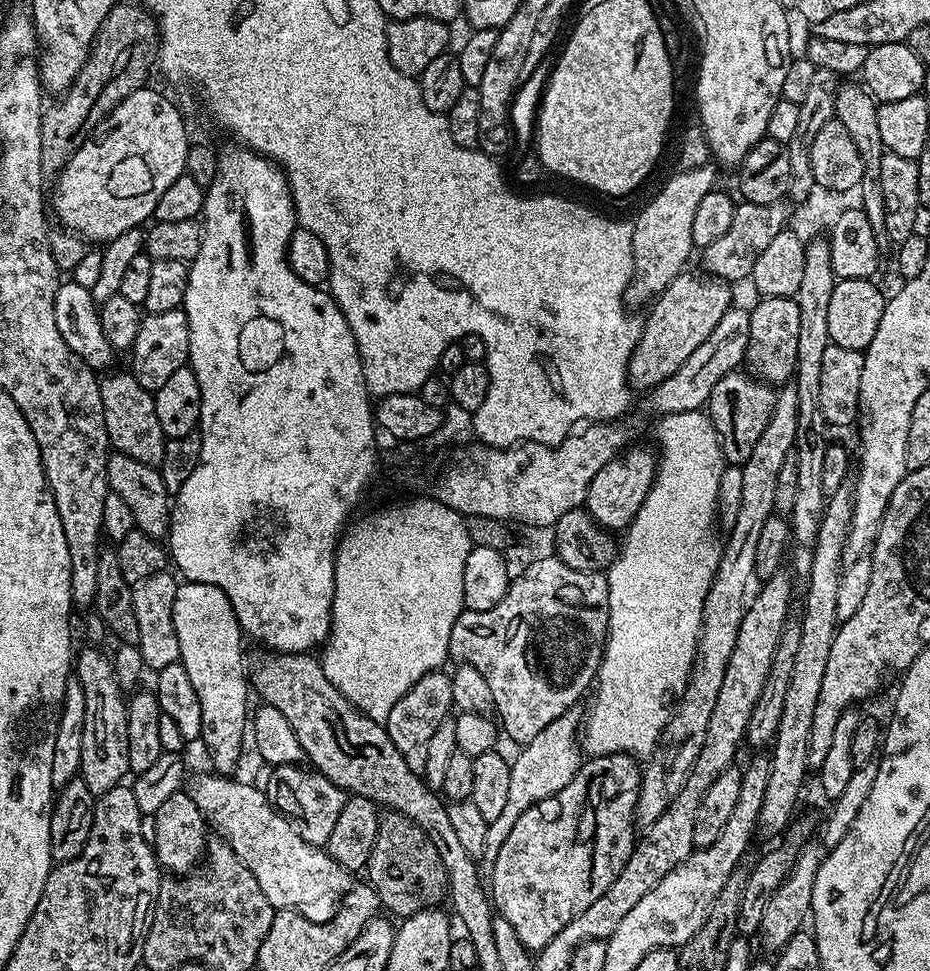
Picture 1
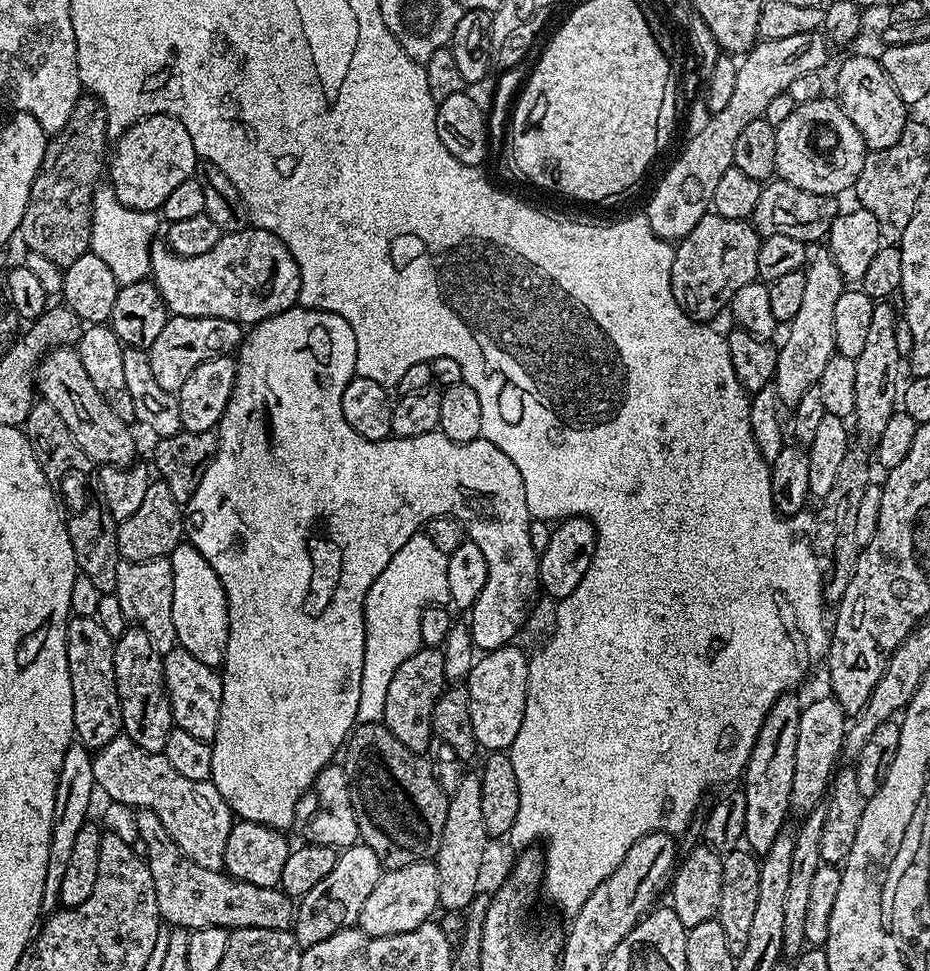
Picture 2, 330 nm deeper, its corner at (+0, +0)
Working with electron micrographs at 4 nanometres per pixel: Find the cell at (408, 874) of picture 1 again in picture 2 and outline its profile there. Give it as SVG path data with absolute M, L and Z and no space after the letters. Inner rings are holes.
M380 722L360 724L355 736L360 753L350 763L350 779L360 840L378 854L385 869L432 860L442 842L449 793L438 782L431 759L398 742Z

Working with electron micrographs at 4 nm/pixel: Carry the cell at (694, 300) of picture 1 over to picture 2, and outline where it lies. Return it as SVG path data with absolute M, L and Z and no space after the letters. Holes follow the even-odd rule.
M715 214L703 216L698 226L694 226L690 234L683 236L674 248L676 257L672 263L672 289L684 311L701 322L711 321L713 319L711 316L718 315L723 308L725 311L731 305L734 294L738 294L742 286L753 283L757 279L761 239L760 233L748 220L735 220Z

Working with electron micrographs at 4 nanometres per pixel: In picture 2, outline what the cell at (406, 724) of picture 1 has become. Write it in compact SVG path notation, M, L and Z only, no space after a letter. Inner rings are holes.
M421 647L419 652L406 658L406 662L402 662L398 670L394 670L394 678L390 678L390 690L386 690L386 706L382 721L384 727L410 750L427 753L434 743L434 706L444 693L445 687L443 651L440 648Z

